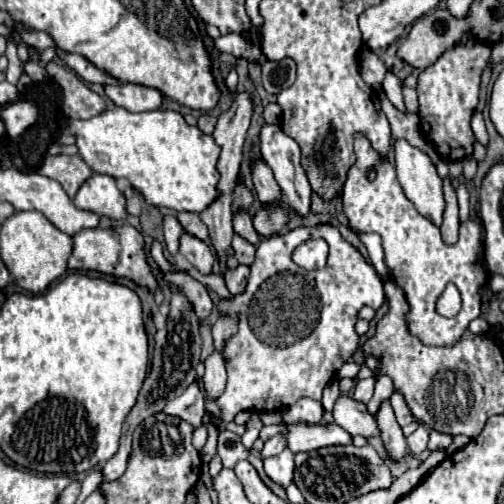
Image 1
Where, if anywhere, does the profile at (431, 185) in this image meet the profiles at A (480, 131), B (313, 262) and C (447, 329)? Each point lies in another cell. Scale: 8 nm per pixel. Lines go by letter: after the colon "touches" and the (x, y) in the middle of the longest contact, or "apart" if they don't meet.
A: apart
B: apart
C: touches (411, 201)

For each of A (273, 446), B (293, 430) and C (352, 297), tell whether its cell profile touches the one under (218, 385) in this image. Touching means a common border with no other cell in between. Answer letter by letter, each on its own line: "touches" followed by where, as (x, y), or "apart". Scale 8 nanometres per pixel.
A: apart
B: apart
C: touches (226, 375)

